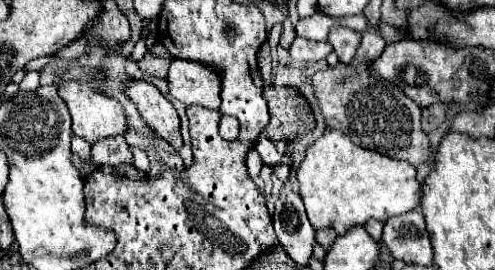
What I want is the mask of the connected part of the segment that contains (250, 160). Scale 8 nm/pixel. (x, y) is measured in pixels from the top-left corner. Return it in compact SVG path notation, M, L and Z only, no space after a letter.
M252 148L252 150L248 152L248 156L246 156L246 166L248 166L250 178L258 178L260 168L262 168L262 158L260 158L260 154L258 154L254 148Z

